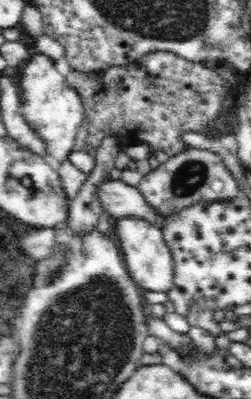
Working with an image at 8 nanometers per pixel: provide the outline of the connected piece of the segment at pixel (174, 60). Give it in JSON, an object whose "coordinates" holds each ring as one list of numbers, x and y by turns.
{"coordinates":[[164,51,103,71,71,69,65,79,79,92,85,106,88,118,85,144,100,146,102,136,128,136,154,150,165,150,169,155,182,148,184,141,179,138,182,132,205,131,213,123,221,110,222,96,229,90,217,71]]}

